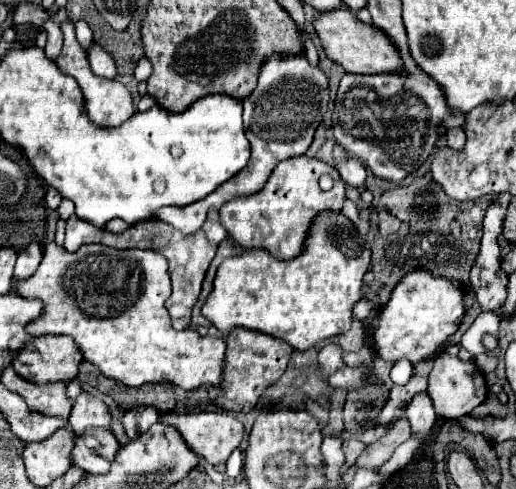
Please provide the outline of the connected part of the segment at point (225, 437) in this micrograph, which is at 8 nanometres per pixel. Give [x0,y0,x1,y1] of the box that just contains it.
[160,411,244,465]

